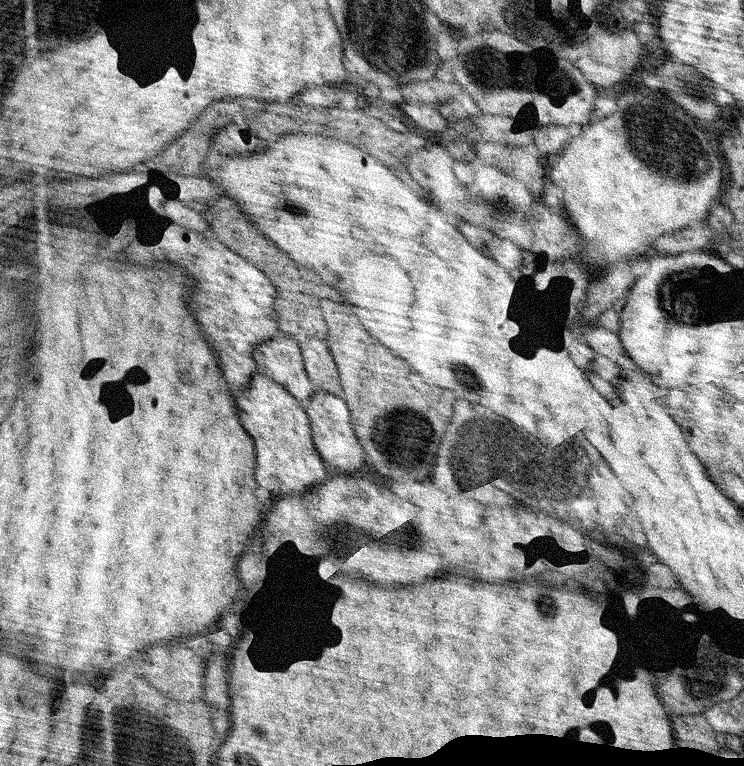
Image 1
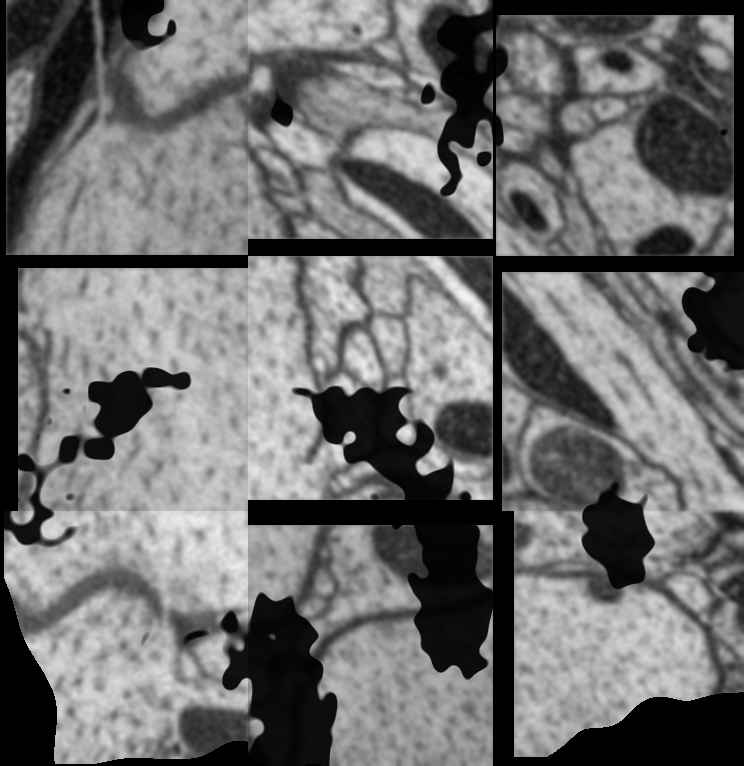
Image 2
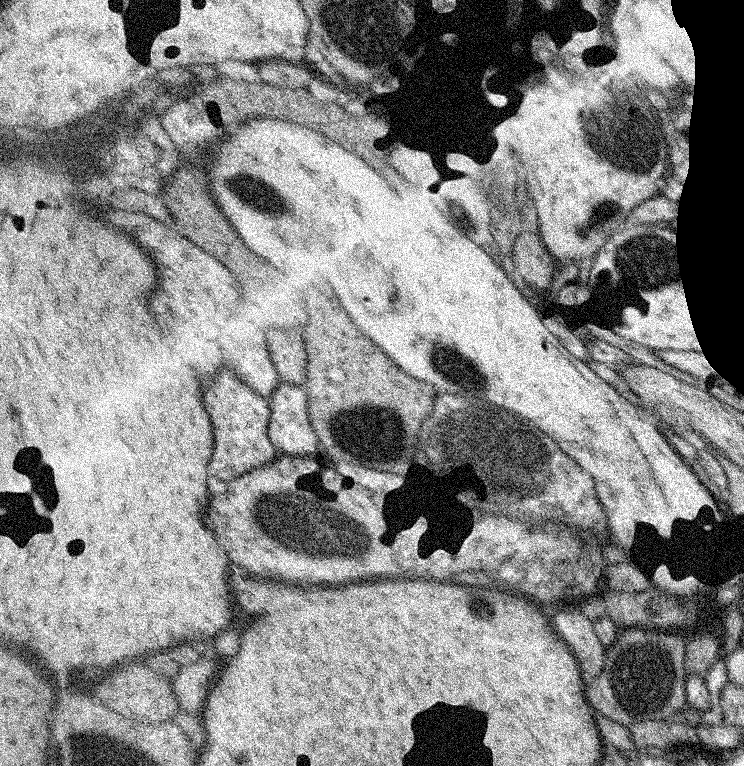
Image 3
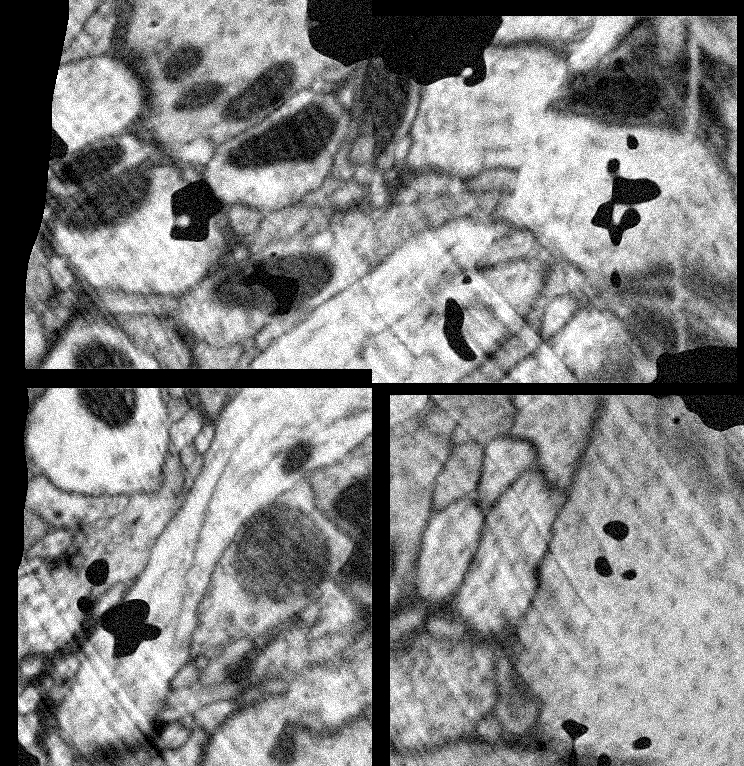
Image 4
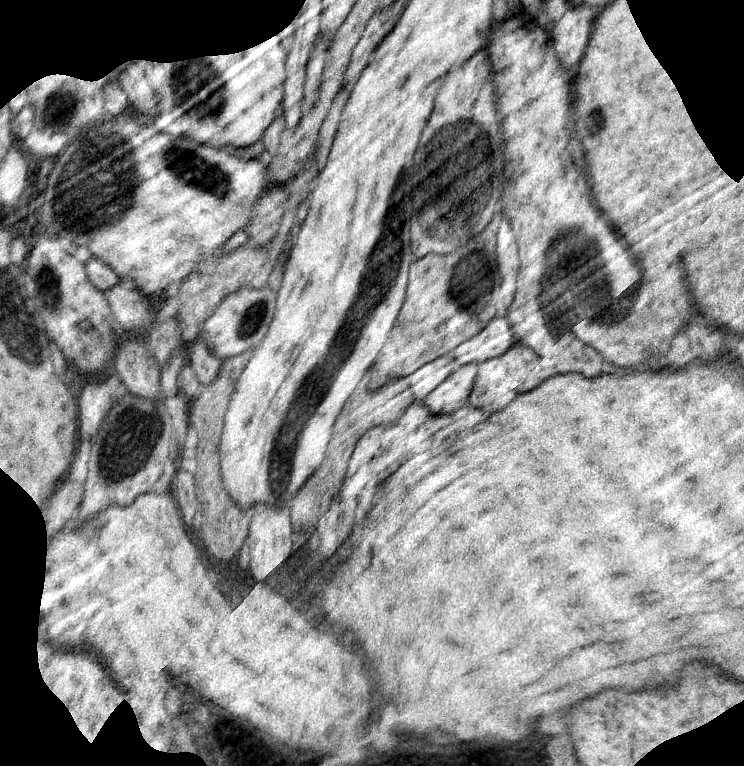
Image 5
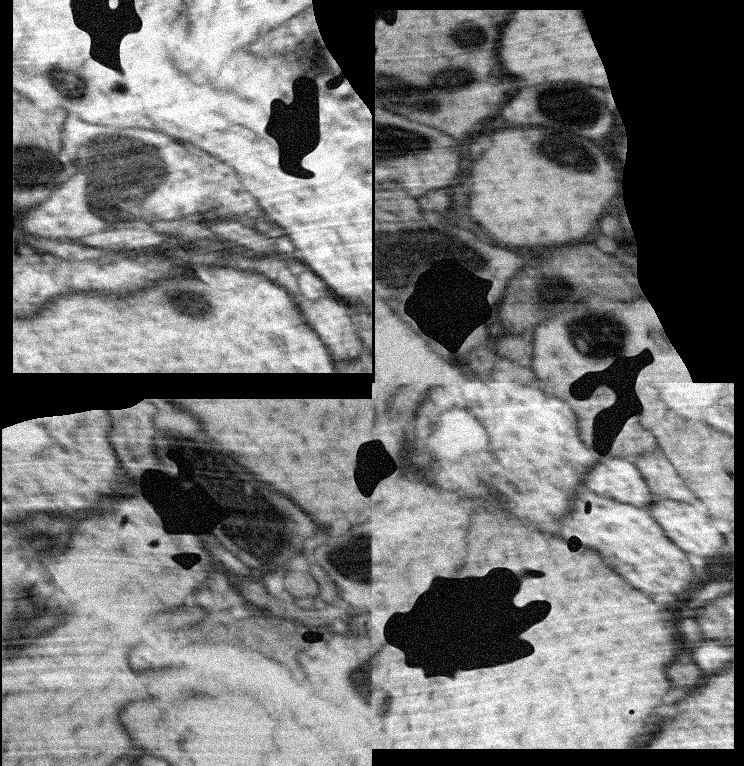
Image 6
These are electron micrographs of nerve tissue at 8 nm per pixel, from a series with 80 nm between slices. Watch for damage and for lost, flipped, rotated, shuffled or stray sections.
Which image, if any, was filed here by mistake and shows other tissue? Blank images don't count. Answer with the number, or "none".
none

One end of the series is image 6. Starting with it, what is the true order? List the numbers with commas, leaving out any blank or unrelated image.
6, 4, 1, 3, 5, 2

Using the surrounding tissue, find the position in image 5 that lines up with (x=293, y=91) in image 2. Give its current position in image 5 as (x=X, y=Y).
(x=228, y=553)

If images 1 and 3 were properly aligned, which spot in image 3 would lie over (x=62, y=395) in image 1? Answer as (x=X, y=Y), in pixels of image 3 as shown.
(x=49, y=427)

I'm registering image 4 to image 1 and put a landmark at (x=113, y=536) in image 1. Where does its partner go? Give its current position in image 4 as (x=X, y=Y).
(x=678, y=639)

